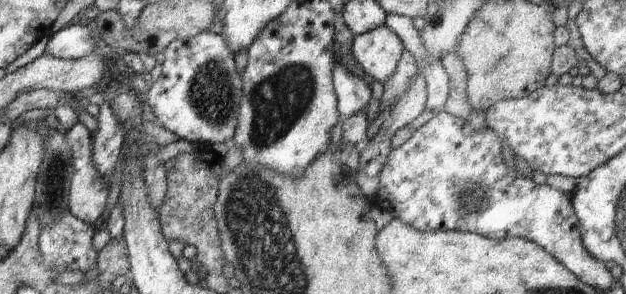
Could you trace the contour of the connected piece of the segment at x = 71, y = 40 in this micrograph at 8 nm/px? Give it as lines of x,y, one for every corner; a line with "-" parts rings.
74,24
70,25
70,27
63,27
55,34
52,33
50,41
47,43
45,53
61,60
79,60
99,48
101,43
97,43
93,38
96,38
96,36
98,35
92,25

